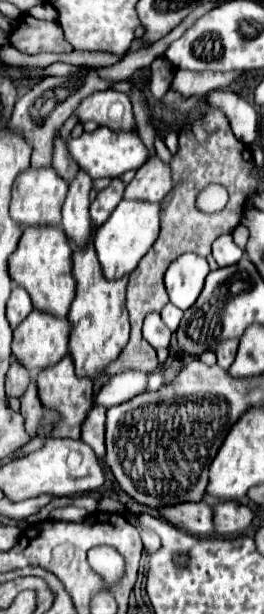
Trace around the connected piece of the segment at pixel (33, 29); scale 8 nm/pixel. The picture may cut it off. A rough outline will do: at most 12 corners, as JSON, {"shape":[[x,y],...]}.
{"shape":[[22,16],[18,50],[72,50],[58,22]]}

